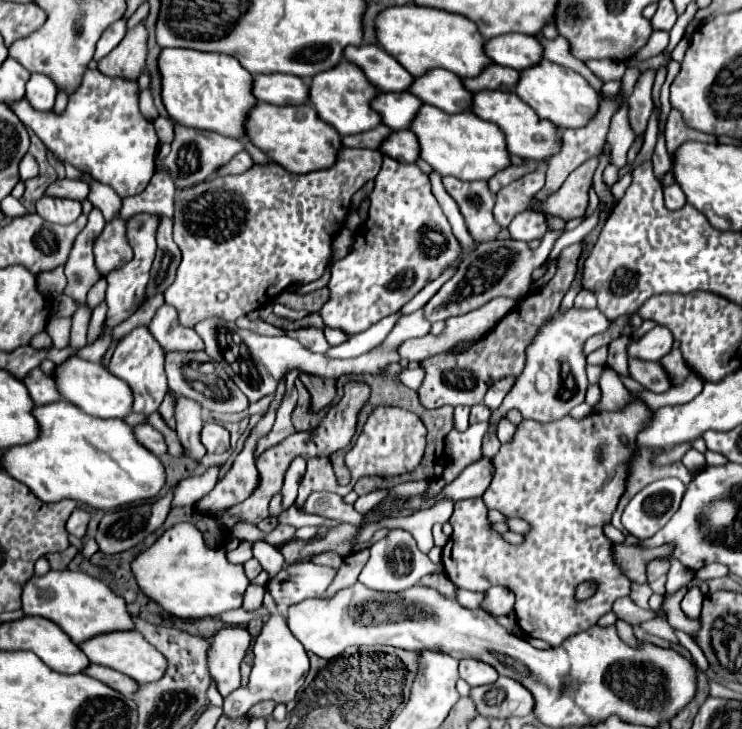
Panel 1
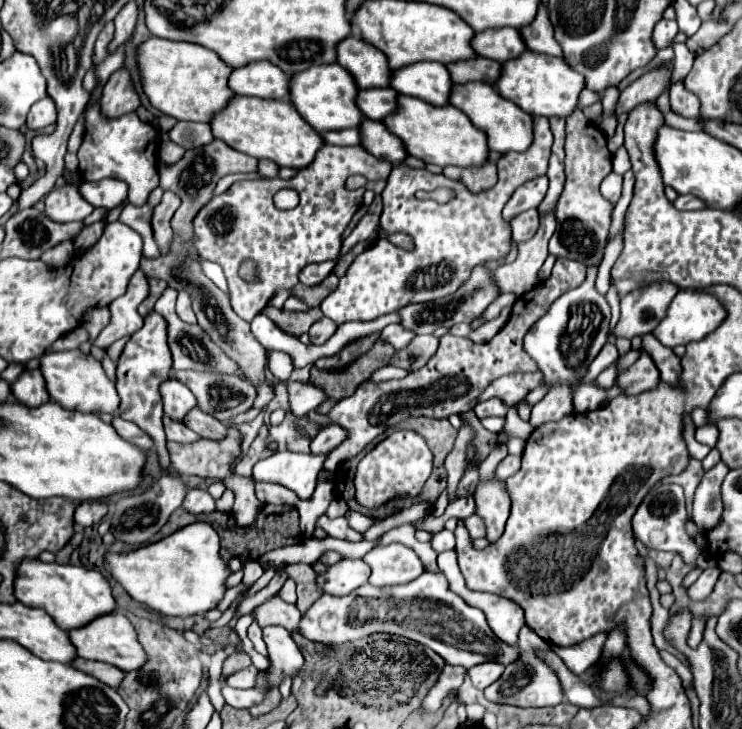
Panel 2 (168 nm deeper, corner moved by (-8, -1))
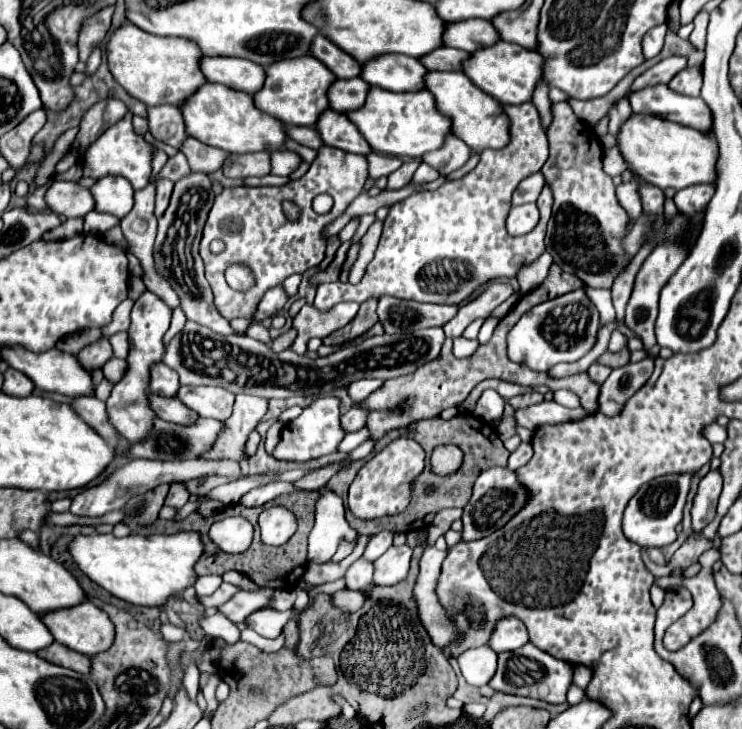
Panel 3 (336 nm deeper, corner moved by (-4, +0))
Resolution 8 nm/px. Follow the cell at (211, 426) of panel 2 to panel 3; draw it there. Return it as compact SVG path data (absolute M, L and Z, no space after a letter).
M148 394L148 396L150 396L154 412L162 420L168 420L168 422L174 422L174 424L194 424L200 418L194 410L190 412L190 408L186 404L182 404L178 398L166 400L166 398L160 398L160 396L154 396L154 394Z

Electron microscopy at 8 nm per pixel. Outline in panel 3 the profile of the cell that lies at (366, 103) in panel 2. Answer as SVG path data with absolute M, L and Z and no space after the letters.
M362 78L354 80L336 80L330 88L330 108L338 112L352 112L366 104L366 92L370 84Z

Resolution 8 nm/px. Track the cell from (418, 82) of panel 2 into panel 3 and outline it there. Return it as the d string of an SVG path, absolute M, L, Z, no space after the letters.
M382 56L382 60L362 66L362 80L390 92L426 90L426 74L426 66L420 60L410 60L408 56Z

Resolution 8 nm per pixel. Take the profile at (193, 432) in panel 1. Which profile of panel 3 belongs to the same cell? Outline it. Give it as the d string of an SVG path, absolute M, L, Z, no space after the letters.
M158 362L152 366L150 372L150 392L162 398L176 398L180 388L178 374L172 368L166 368L166 364Z

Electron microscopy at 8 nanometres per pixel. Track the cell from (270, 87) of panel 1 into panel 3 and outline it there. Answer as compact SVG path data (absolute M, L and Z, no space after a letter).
M204 56L202 72L210 82L224 84L232 90L242 90L256 94L262 90L266 80L266 70L246 58L224 58L224 56Z

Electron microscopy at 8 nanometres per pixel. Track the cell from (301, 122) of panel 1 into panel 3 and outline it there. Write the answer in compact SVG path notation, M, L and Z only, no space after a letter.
M204 84L192 98L184 112L186 132L196 140L226 150L230 154L248 154L248 152L276 152L284 150L284 142L288 140L284 122L262 112L252 96L246 92L230 92L230 88L222 88L222 84Z

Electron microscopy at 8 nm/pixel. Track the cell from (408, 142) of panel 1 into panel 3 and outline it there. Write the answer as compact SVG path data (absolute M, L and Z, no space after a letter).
M326 110L322 114L322 120L318 120L316 124L316 130L320 132L326 146L342 148L346 152L362 156L372 152L366 138L360 134L358 128L354 128L354 122L350 122L350 118L344 112Z

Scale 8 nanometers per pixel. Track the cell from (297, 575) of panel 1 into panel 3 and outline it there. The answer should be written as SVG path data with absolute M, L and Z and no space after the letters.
M364 558L356 560L356 562L346 570L346 574L344 574L344 578L346 578L346 588L350 588L350 590L362 590L362 588L370 586L370 584L372 584L372 572L374 572L372 562L368 562L368 560L364 560Z

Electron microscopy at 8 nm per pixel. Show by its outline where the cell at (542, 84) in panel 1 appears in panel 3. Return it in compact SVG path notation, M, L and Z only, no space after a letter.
M498 40L494 46L472 54L470 64L466 64L466 76L502 104L524 104L532 102L536 86L544 82L544 62L544 56L536 50Z

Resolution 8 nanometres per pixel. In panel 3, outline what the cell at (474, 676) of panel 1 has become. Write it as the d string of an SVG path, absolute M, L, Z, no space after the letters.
M480 646L480 648L466 650L458 658L462 676L470 686L488 684L490 678L494 676L494 672L496 672L496 660L498 660L498 654L490 646Z

